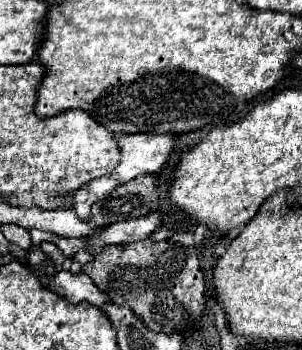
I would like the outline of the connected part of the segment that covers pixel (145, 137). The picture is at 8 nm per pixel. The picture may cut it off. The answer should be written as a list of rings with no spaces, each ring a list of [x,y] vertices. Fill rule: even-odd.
[[[123,134],[117,140],[121,164],[113,176],[121,182],[129,182],[141,174],[161,172],[177,150],[177,140],[171,134]]]

